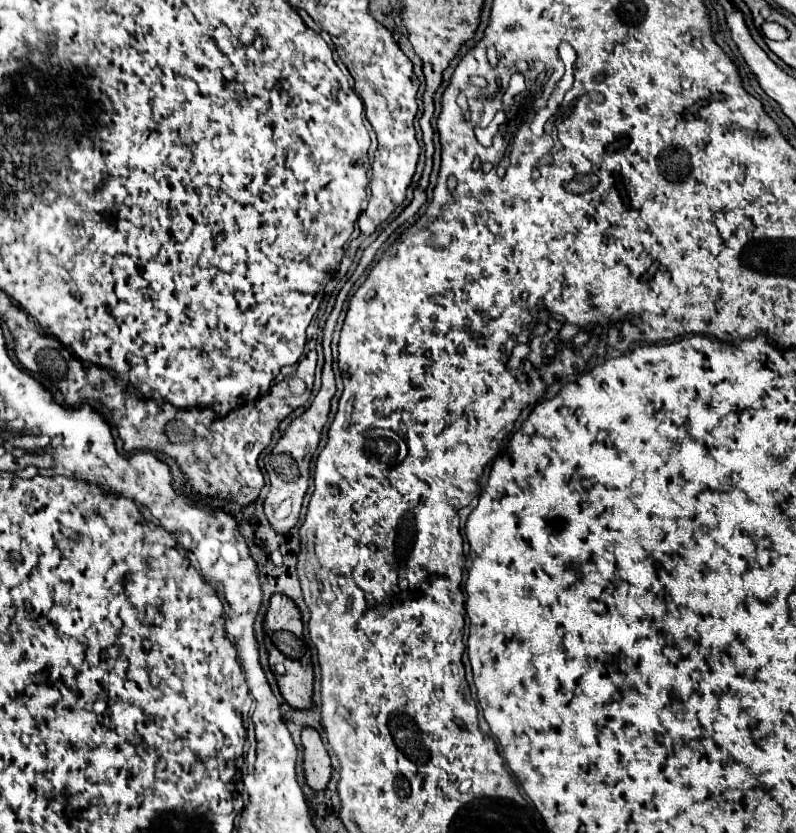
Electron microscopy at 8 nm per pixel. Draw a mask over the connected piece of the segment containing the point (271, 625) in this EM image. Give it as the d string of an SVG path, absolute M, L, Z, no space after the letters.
M272 595L270 607L264 619L264 627L270 631L292 631L300 633L302 631L302 615L298 605L284 597L284 595Z

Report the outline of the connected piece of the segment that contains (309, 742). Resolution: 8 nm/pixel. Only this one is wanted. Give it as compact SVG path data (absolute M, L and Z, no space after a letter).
M306 727L302 731L302 743L304 743L304 771L306 771L306 783L314 791L326 789L332 767L330 767L330 755L318 735L318 731Z

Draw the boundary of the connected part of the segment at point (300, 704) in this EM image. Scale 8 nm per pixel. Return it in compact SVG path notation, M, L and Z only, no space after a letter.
M304 661L284 663L286 673L278 675L278 687L286 703L294 709L310 709L312 707L312 665Z

